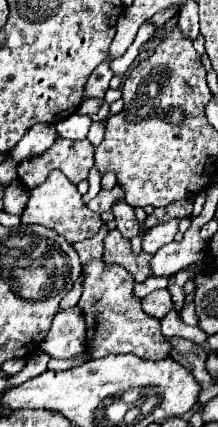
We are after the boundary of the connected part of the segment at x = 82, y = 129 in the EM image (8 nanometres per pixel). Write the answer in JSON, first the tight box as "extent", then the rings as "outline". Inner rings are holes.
{"extent":[57,113,91,141],"outline":[[[73,113],[71,117],[67,117],[67,119],[63,119],[63,121],[57,123],[59,137],[71,139],[71,141],[85,139],[87,133],[89,133],[89,127],[91,127],[91,117],[77,115],[77,113]]]}

